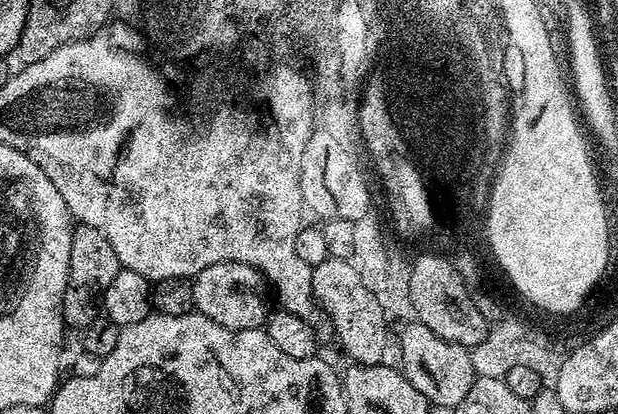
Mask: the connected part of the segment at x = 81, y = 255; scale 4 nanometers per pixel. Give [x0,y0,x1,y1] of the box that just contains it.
[64,223,121,329]

